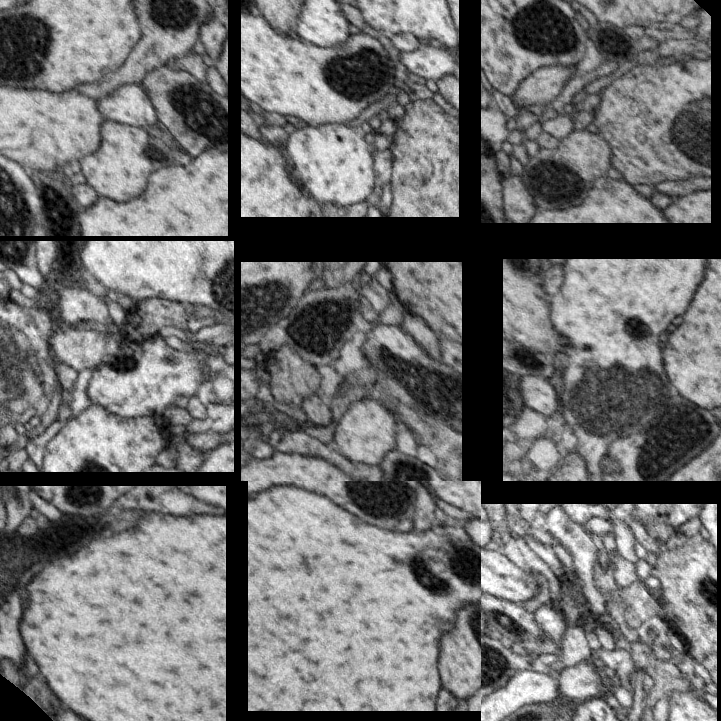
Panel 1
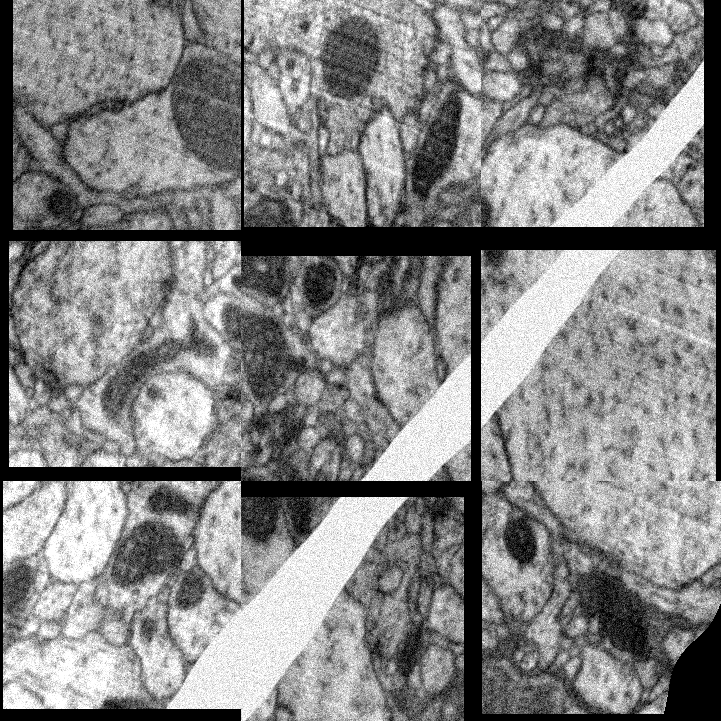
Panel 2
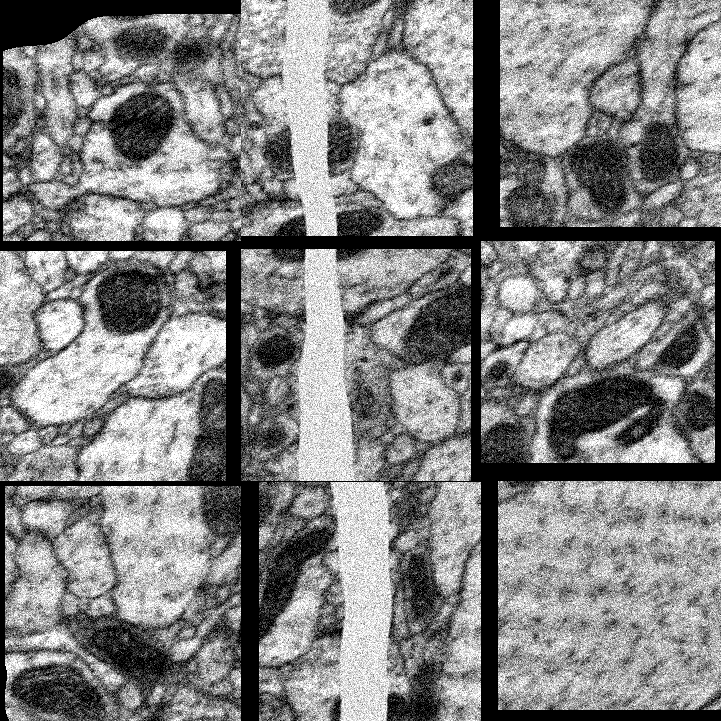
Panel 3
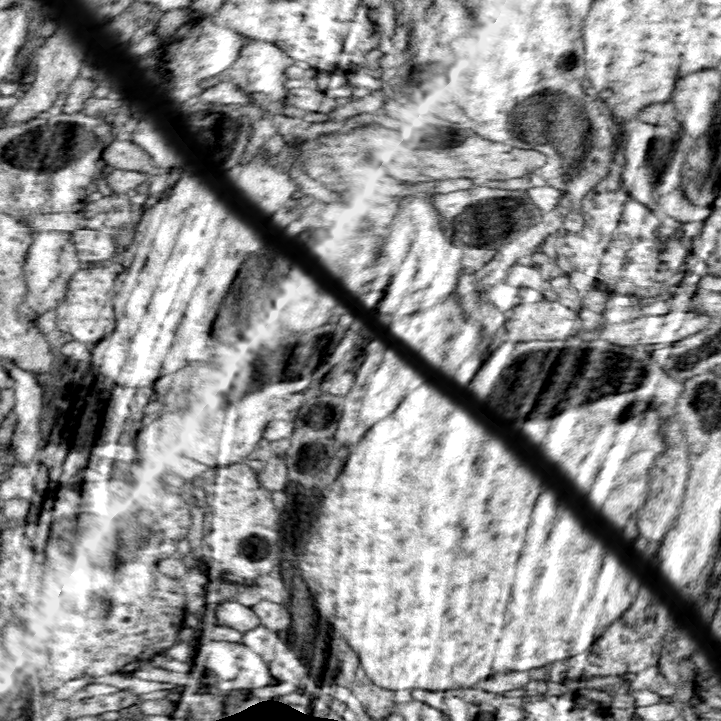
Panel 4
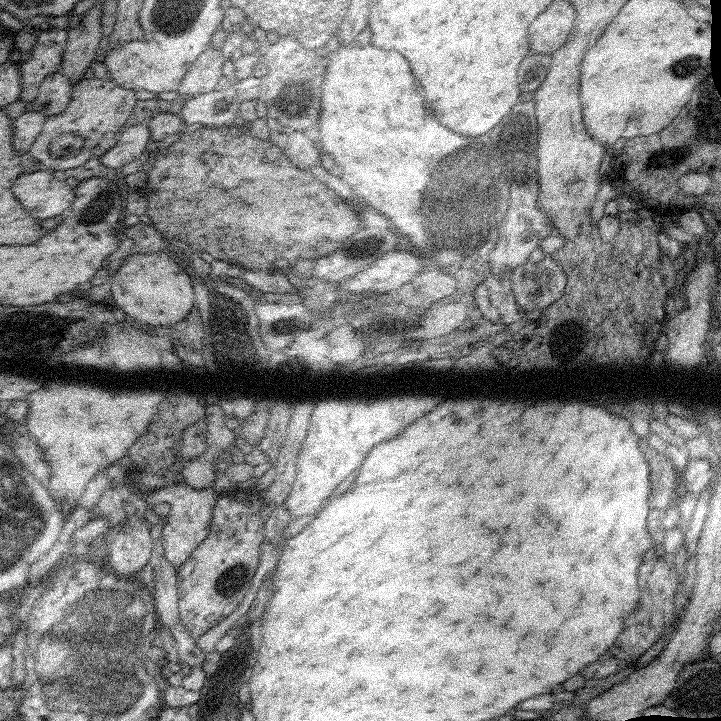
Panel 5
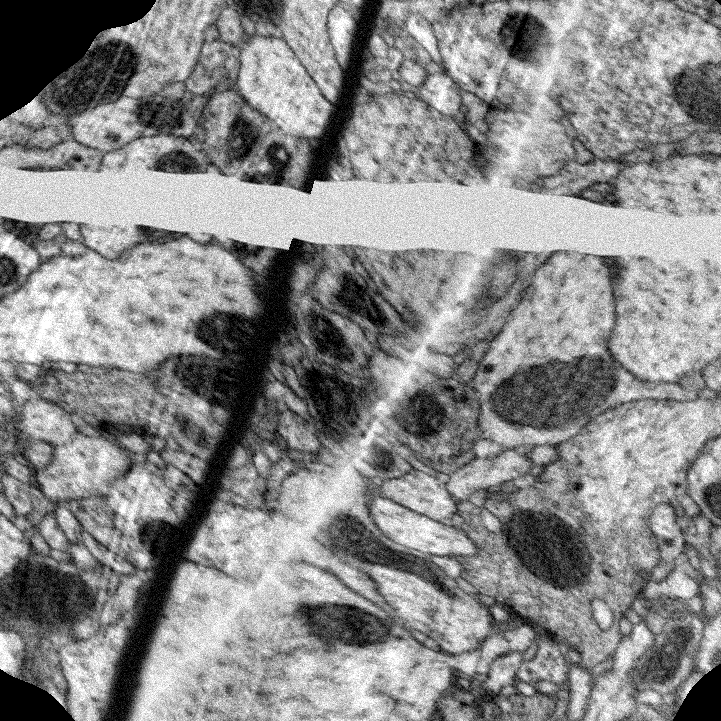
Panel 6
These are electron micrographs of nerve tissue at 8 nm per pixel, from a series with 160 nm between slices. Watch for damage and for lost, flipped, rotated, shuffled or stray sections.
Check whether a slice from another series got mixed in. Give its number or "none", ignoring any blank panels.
none

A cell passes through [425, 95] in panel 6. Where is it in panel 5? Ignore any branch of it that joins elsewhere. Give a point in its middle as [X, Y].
[205, 75]

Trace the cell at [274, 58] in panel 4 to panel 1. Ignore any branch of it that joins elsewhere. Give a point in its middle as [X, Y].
[432, 63]

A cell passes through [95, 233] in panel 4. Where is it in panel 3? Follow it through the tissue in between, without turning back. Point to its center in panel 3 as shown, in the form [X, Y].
[49, 517]

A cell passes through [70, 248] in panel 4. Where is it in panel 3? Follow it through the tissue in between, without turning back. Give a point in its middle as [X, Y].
[34, 605]

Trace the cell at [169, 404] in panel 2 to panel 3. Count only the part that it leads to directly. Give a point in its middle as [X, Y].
[187, 347]

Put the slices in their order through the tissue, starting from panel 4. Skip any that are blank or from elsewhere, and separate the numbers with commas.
4, 3, 1, 5, 2, 6

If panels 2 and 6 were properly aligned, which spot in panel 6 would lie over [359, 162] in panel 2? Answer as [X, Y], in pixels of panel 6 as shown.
[451, 519]

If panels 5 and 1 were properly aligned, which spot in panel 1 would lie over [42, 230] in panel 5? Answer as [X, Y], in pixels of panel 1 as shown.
[294, 43]

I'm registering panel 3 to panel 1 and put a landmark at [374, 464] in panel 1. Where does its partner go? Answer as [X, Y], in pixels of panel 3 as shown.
[459, 429]

